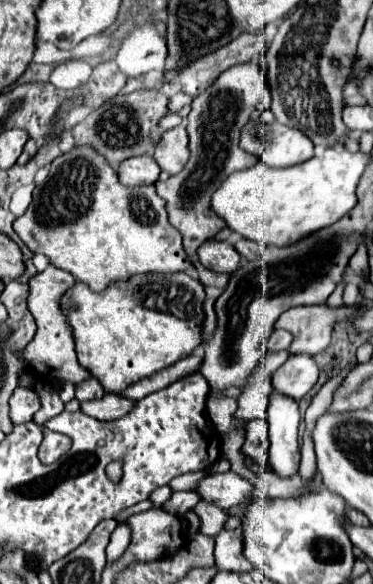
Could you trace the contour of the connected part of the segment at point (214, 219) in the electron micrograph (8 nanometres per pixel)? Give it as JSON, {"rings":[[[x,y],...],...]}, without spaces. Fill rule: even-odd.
{"rings":[[[252,59],[248,63],[242,65],[234,65],[230,69],[226,69],[226,73],[222,73],[222,77],[218,77],[218,81],[214,81],[214,85],[210,85],[210,89],[206,89],[206,93],[200,93],[194,101],[192,101],[192,111],[188,115],[188,137],[190,137],[190,159],[186,163],[186,167],[178,173],[172,175],[168,181],[158,181],[156,183],[156,191],[162,199],[166,199],[166,209],[168,209],[168,219],[170,225],[176,227],[182,237],[184,237],[184,249],[186,253],[192,257],[198,249],[198,245],[202,245],[202,241],[214,237],[222,227],[226,227],[226,221],[222,221],[222,217],[218,217],[212,209],[210,209],[210,199],[212,193],[220,187],[220,183],[234,171],[240,169],[248,169],[252,167],[258,157],[252,153],[246,153],[244,149],[240,149],[238,141],[240,141],[240,131],[242,127],[250,121],[252,113],[256,111],[256,105],[262,99],[270,97],[270,85],[266,81],[266,73],[260,65],[258,59]]]}

